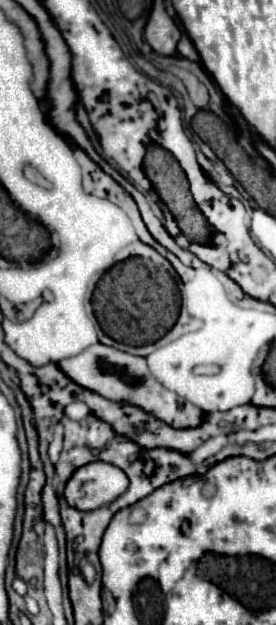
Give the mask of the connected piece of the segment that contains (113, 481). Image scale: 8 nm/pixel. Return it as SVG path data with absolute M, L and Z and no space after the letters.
M95 461L79 467L65 487L65 497L75 509L97 509L117 499L117 487L127 487L123 469Z

